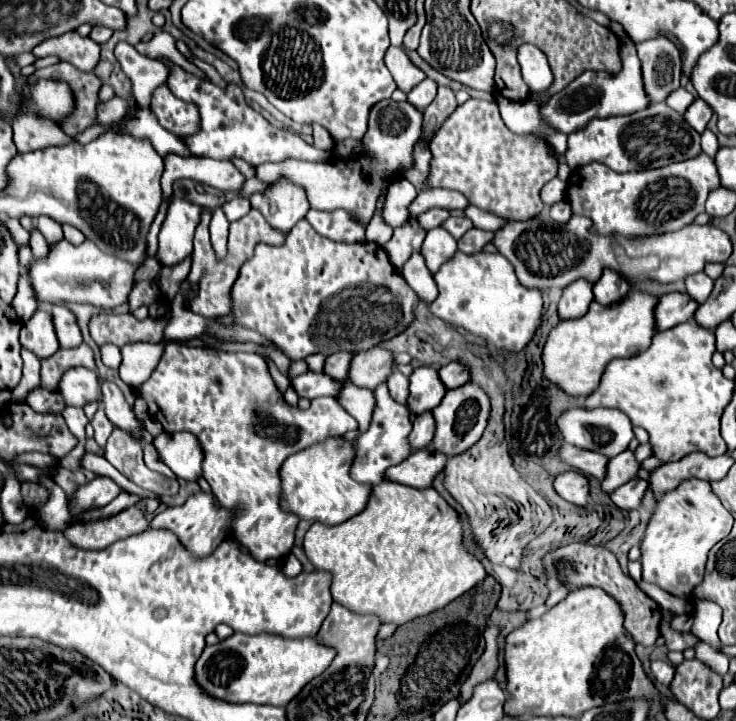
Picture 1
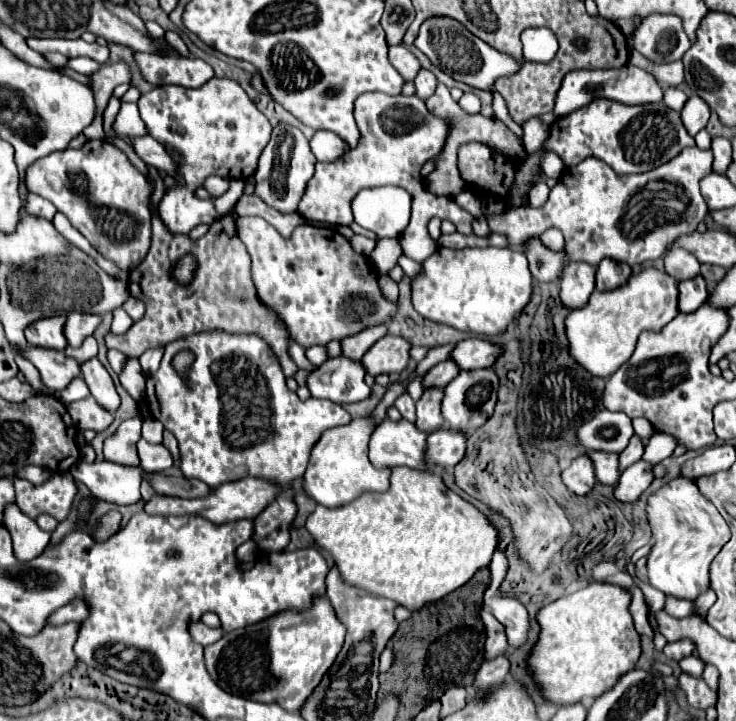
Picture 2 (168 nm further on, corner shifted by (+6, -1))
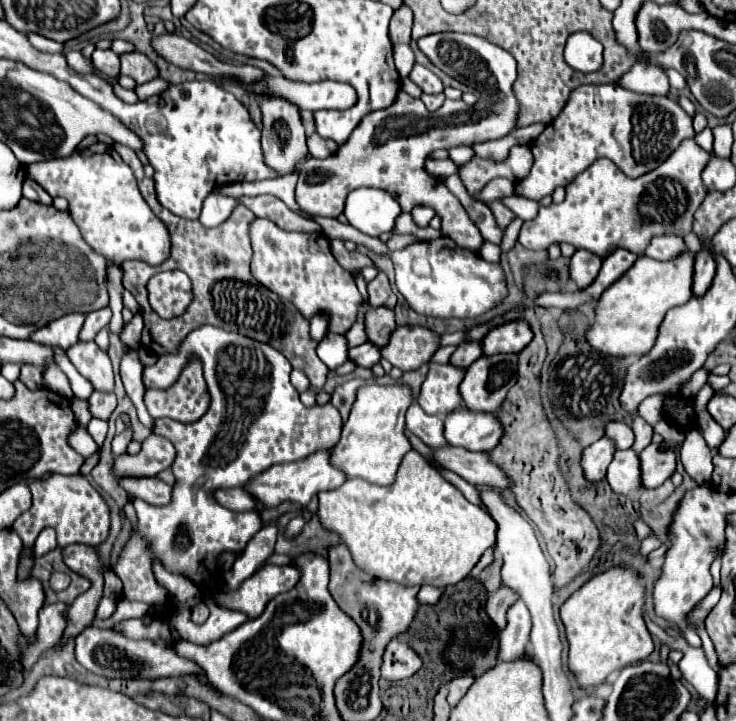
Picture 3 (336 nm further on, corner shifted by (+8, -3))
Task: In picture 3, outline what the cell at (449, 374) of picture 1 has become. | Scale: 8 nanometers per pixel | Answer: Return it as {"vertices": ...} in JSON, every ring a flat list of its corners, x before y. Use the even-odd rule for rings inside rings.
{"vertices":[[509,321,495,329,491,329,481,339,483,355,499,355,499,353,519,353,531,341,531,329,525,321]]}

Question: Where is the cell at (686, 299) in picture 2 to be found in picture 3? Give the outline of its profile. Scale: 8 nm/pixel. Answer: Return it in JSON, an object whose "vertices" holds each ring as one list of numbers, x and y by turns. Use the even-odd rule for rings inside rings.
{"vertices":[[701,251,695,257,693,267,693,295,705,295,705,291,713,281,713,275,715,275,715,261,707,251]]}

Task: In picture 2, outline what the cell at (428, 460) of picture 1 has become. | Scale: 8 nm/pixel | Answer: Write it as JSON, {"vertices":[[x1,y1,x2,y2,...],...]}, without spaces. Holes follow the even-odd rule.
{"vertices":[[437,429,435,433,429,433,427,443,429,443,427,463,431,467,451,469,465,455,467,435,465,433,455,433,453,429]]}

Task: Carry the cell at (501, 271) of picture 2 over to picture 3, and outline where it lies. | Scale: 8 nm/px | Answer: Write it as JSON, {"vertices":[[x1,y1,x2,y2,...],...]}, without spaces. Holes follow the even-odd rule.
{"vertices":[[449,237,417,243,415,247,393,251,397,289,409,307,427,317,475,319,491,311,507,297,507,277,499,263,485,261,477,251,459,247]]}

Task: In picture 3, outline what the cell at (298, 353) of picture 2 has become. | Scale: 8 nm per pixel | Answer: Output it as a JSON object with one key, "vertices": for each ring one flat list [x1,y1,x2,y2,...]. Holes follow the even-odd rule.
{"vertices":[[317,313,310,320,310,335,313,340,320,341,326,334,329,326,329,321,325,313]]}

